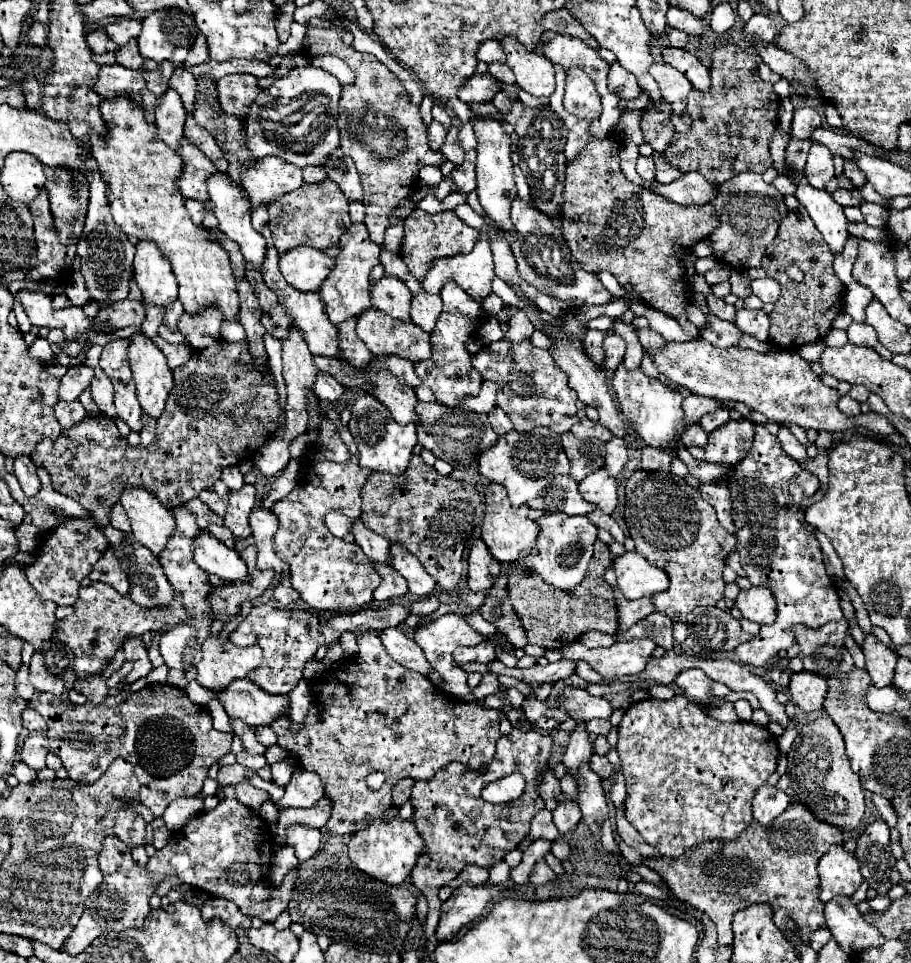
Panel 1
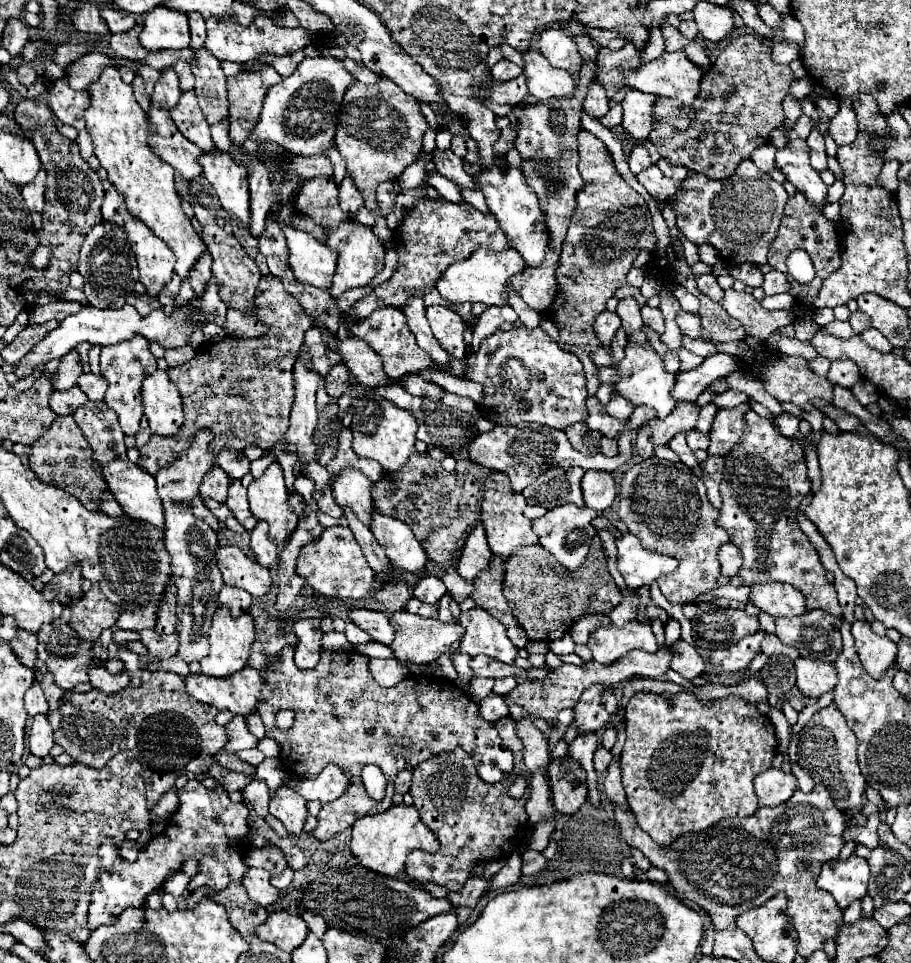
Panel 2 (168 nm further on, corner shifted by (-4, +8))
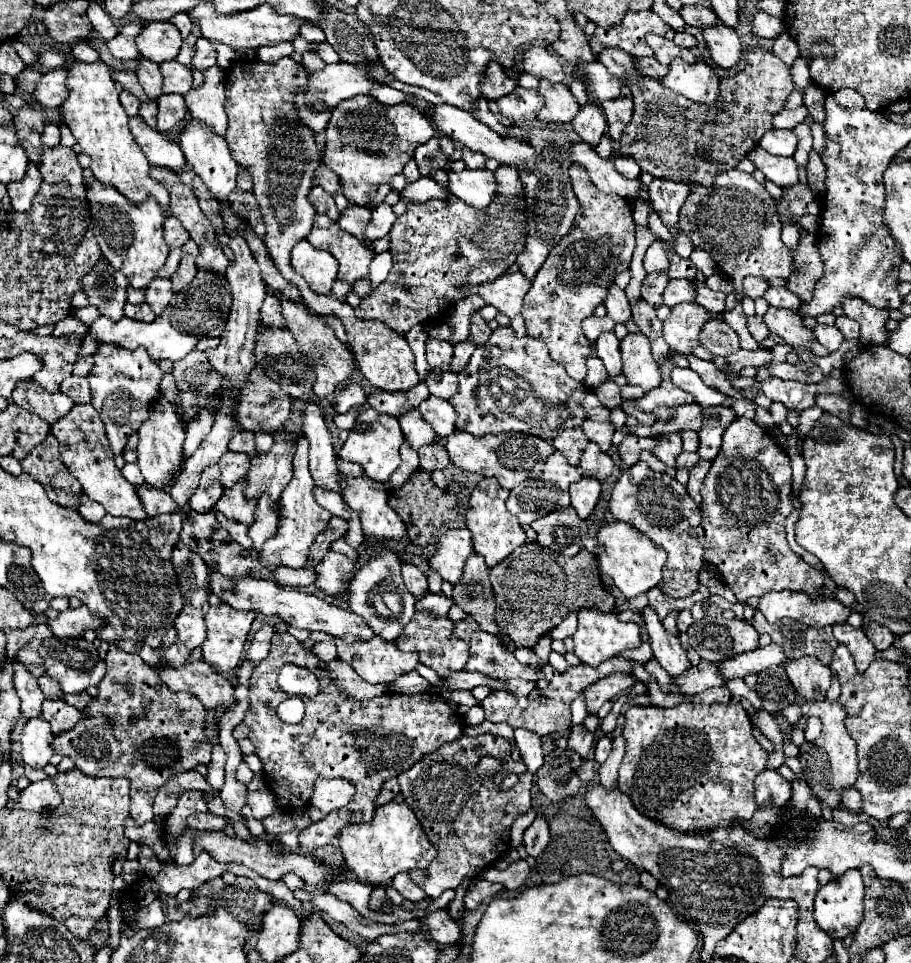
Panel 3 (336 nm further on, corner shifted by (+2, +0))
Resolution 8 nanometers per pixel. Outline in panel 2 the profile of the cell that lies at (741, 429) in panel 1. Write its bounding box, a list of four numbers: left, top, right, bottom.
[709,404,749,456]

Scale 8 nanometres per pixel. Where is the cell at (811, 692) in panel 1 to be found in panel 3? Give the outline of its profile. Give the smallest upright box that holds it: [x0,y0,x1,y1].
[785,658,831,700]

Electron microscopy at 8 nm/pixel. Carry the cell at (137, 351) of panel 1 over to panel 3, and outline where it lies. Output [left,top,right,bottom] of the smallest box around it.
[137,396,185,488]

